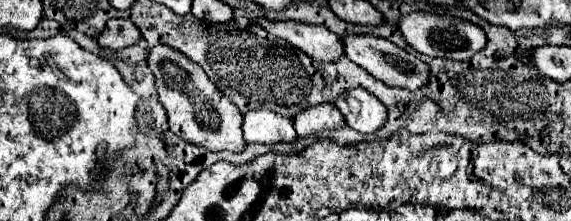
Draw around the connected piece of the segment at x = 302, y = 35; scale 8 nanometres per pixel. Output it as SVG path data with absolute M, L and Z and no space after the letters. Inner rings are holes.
M259 18L257 22L269 34L287 40L291 46L311 56L315 62L331 62L343 56L343 44L339 44L341 38L323 26L311 26L311 24L301 24L293 20L271 22L267 18Z

